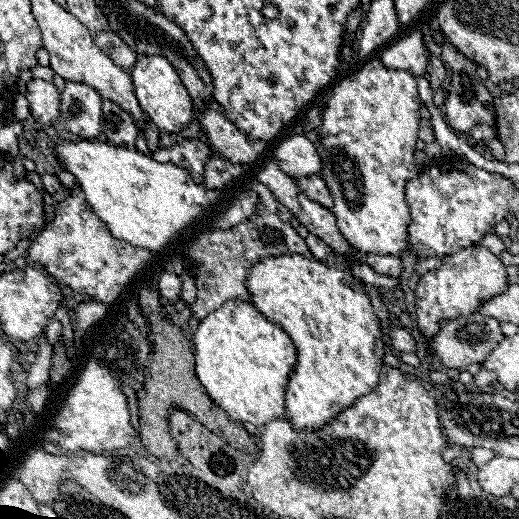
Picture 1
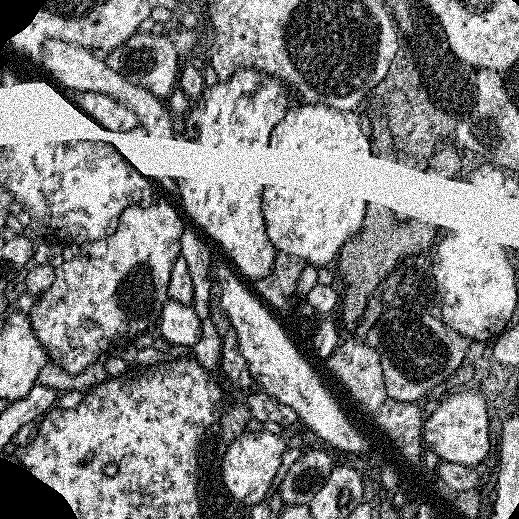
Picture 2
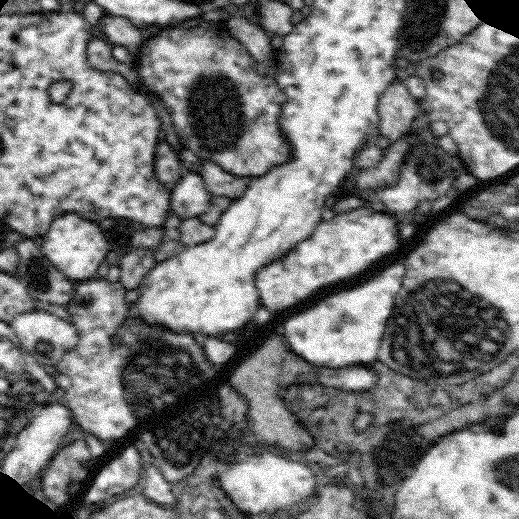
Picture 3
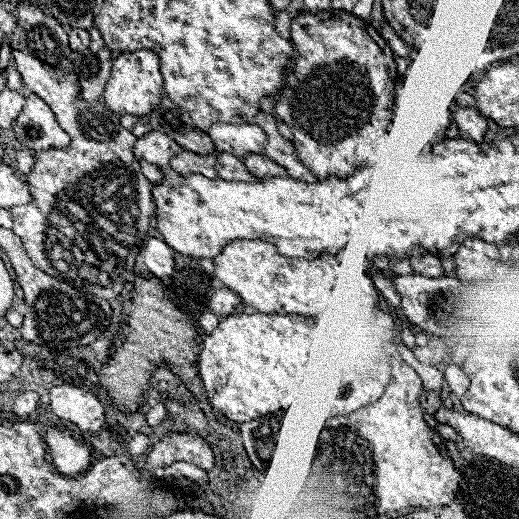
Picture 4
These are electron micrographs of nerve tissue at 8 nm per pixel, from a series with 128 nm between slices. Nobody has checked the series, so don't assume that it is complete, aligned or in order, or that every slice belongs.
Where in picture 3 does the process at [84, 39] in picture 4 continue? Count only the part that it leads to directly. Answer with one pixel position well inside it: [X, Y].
[8, 261]

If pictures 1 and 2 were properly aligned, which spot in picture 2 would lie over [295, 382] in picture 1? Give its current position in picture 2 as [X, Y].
[290, 117]

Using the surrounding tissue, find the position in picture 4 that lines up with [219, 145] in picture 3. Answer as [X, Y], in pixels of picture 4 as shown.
[316, 140]

